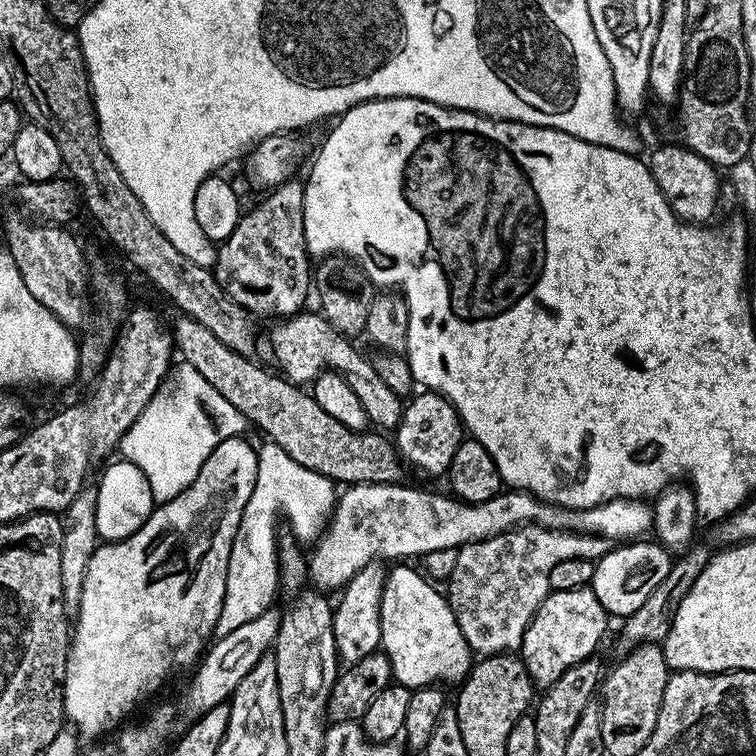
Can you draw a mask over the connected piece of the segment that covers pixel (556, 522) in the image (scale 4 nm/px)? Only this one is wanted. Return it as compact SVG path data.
M407 483L395 484L353 484L345 487L335 501L335 509L331 514L326 531L315 541L316 549L310 552L308 574L311 583L317 589L343 589L348 580L360 568L372 560L383 558L388 562L396 562L399 556L426 557L432 551L447 548L461 549L476 540L485 540L508 532L511 528L521 526L539 526L542 528L559 528L570 532L589 532L602 536L612 542L628 542L633 538L643 537L644 531L652 528L653 505L644 500L608 500L593 508L560 508L556 504L547 504L529 492L504 490L500 495L490 498L481 504L465 504L451 495L443 496L440 492L423 492L420 488L407 488Z

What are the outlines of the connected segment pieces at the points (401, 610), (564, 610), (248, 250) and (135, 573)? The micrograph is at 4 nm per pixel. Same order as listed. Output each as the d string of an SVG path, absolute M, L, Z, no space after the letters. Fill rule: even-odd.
M393 565L381 596L381 649L391 662L393 681L413 690L437 684L463 683L474 663L474 653L447 597L412 568Z
M591 587L549 591L548 597L538 606L518 649L533 685L547 686L558 682L558 678L562 678L570 666L589 659L595 653L592 651L599 646L608 622L610 616Z
M293 178L276 185L257 208L247 209L233 233L214 252L216 281L231 300L256 318L291 318L305 307L310 284L307 266L300 260L283 260L272 245L304 244L304 184L298 181Z
M244 438L237 439L231 446L221 446L214 449L210 454L210 458L206 458L202 470L195 473L194 482L190 482L190 486L186 490L176 492L171 498L165 499L168 501L161 508L160 505L153 507L150 518L135 534L123 537L115 542L101 543L90 558L89 565L86 566L85 581L82 582L81 600L78 609L80 621L77 624L75 621L74 631L70 636L68 661L66 662L66 674L64 675L64 715L69 725L76 724L72 726L85 741L88 739L88 742L92 742L97 738L104 738L115 733L129 719L127 716L143 700L150 699L179 668L184 668L187 664L189 666L195 665L201 659L206 645L213 639L213 632L219 615L222 613L223 598L226 594L227 568L230 562L232 543L235 540L235 535L238 534L243 510L246 509L251 493L255 490L256 465L253 449L248 449L248 444L244 441Z

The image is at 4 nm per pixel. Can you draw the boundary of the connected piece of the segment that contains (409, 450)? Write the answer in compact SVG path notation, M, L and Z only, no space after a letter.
M420 390L405 403L400 425L394 430L394 443L400 459L409 469L417 468L428 476L443 477L452 465L454 450L466 438L458 410L439 392Z

